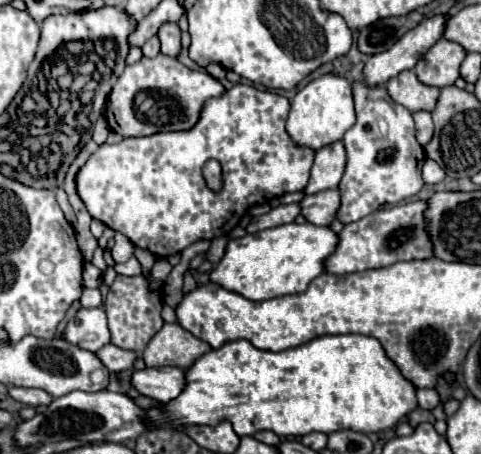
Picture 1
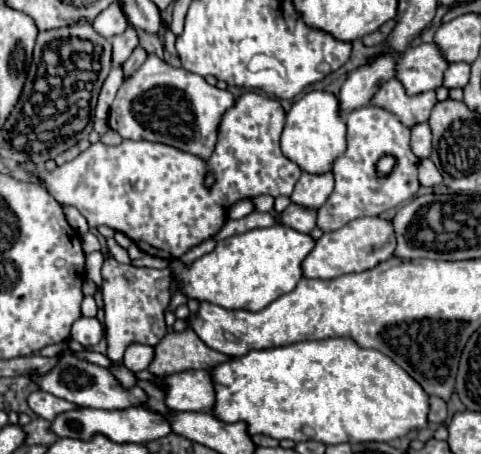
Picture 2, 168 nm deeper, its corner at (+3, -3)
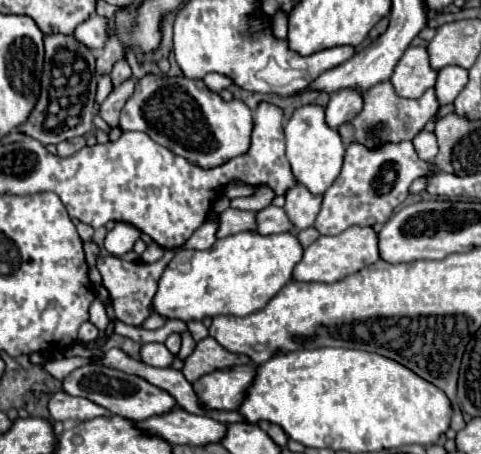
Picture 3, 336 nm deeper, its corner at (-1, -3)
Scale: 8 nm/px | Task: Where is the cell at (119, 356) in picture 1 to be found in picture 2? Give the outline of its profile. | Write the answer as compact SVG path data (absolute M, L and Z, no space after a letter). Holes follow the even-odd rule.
M132 344L126 354L124 354L124 366L128 370L132 370L134 374L140 372L140 370L146 370L148 364L152 362L154 358L154 348L152 346L144 346L144 344Z

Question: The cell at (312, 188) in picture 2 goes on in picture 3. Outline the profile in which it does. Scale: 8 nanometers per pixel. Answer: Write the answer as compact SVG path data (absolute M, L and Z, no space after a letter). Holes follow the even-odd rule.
M292 186L292 190L286 192L284 212L292 222L292 230L290 230L292 234L298 234L314 224L320 212L320 202L322 196L312 196L304 186Z

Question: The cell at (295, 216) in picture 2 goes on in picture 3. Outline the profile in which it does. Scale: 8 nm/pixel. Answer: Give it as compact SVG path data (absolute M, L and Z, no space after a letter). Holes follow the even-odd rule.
M266 206L260 212L256 212L256 230L254 232L268 236L268 234L280 234L280 232L288 232L288 230L292 230L292 224L282 208Z

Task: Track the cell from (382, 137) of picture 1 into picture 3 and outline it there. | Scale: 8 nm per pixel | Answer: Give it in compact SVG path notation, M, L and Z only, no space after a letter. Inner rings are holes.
M412 142L386 144L378 150L368 150L362 144L350 144L344 154L344 166L336 182L326 190L322 198L320 214L316 216L314 228L320 234L340 234L350 226L374 226L384 224L396 206L400 206L410 184L428 172L428 162L422 162Z

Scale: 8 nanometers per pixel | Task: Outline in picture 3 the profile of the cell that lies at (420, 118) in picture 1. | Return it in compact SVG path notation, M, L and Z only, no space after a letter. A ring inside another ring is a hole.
M420 132L416 138L414 138L414 148L418 152L418 156L426 162L432 162L434 156L438 154L438 142L436 142L436 136L430 134L430 132Z

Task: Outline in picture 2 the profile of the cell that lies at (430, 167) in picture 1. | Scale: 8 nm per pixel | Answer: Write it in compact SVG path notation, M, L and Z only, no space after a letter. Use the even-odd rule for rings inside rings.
M420 160L420 168L418 168L418 180L422 186L438 186L442 182L442 174L436 170L432 160Z

